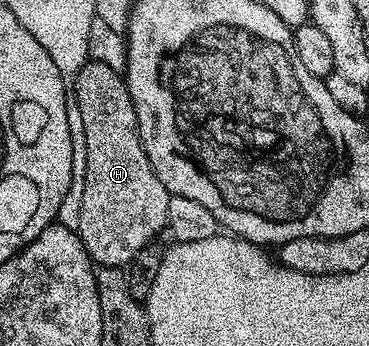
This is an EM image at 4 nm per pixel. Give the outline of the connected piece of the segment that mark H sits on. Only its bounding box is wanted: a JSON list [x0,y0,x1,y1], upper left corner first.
[71,61,170,268]

